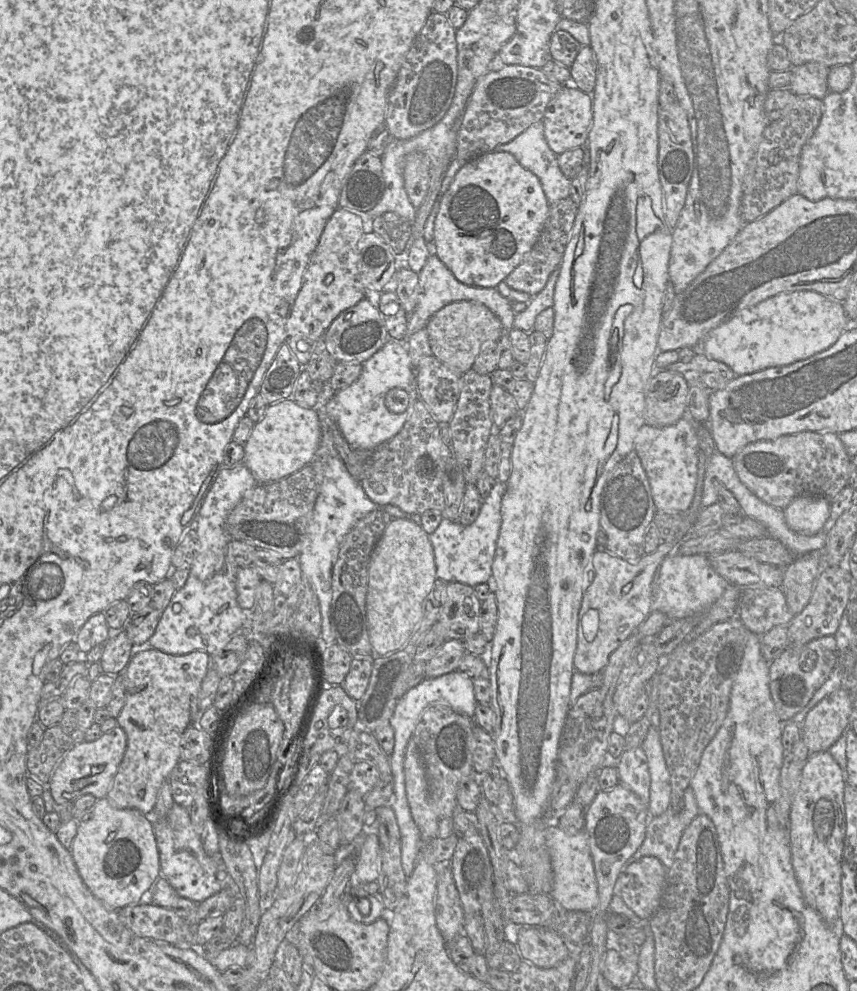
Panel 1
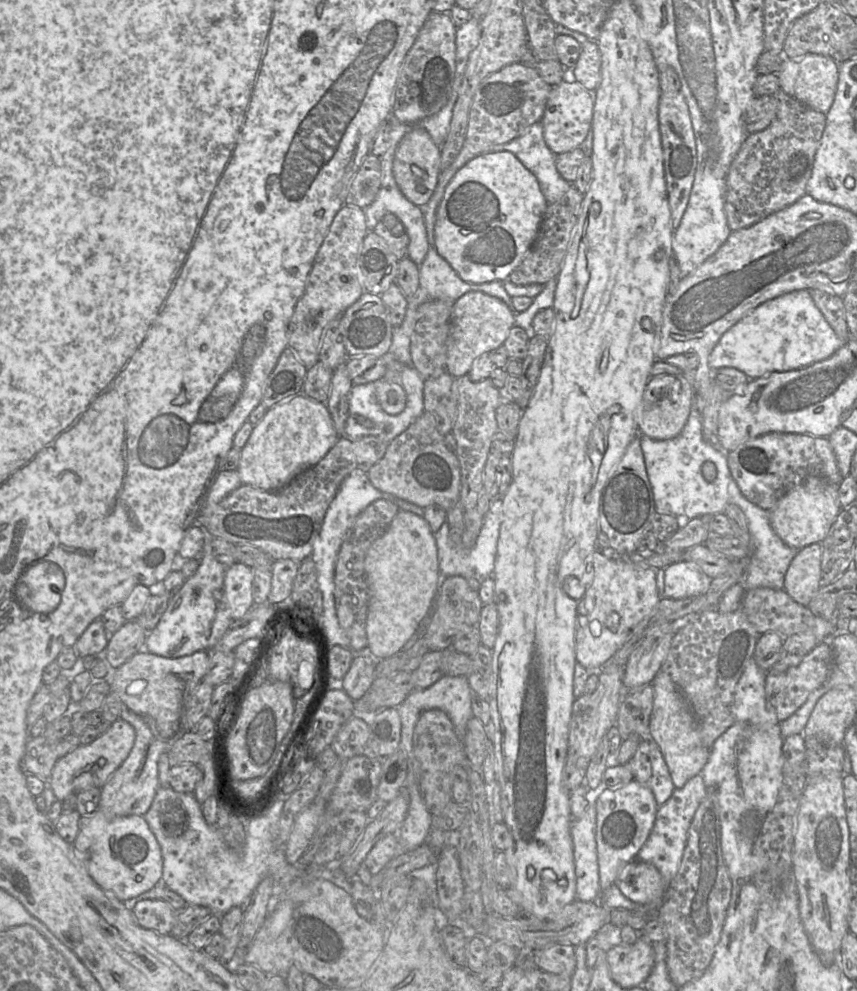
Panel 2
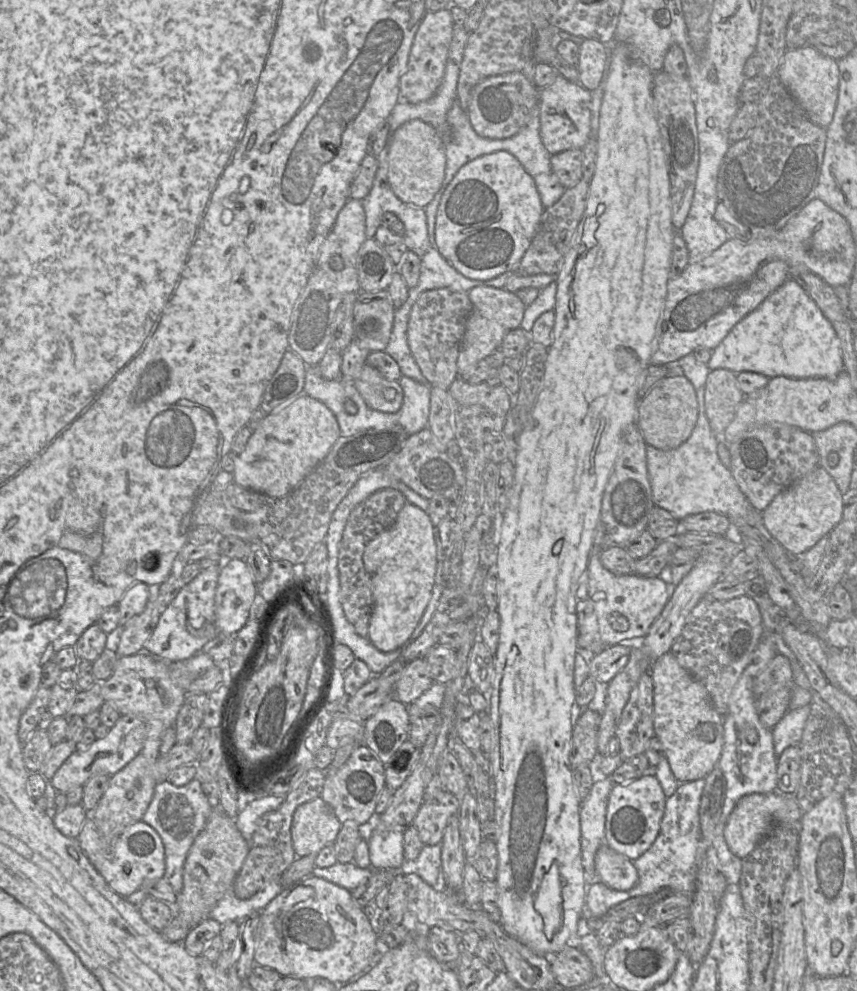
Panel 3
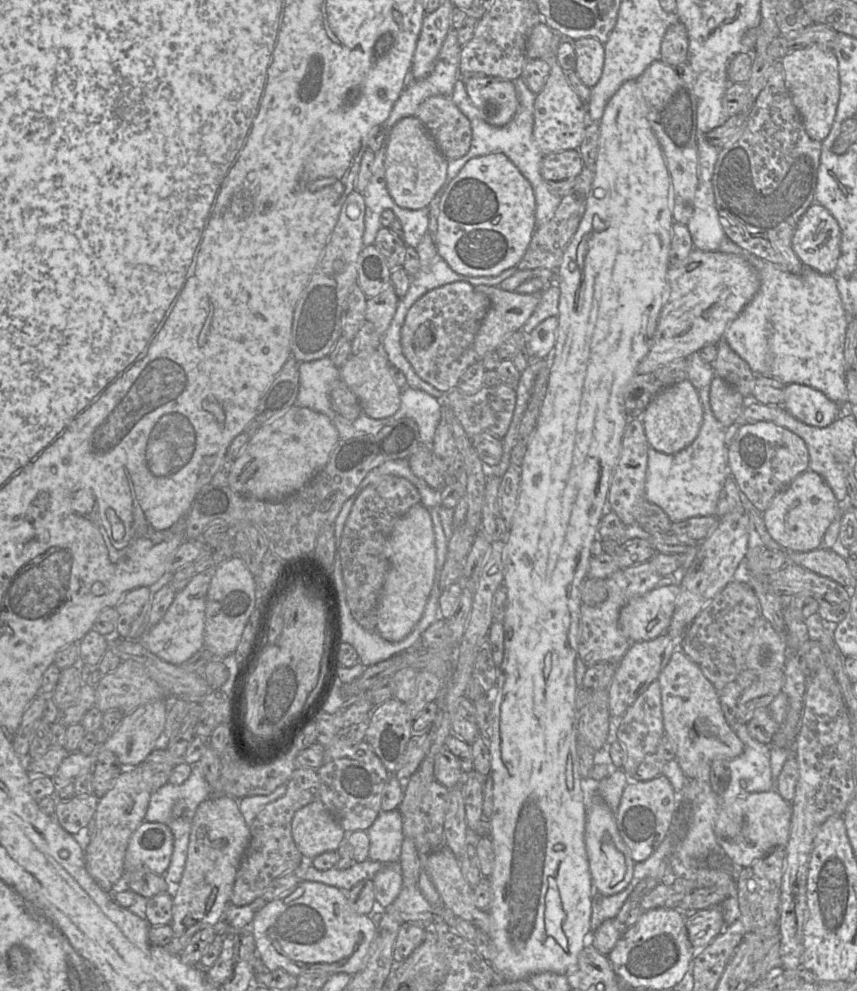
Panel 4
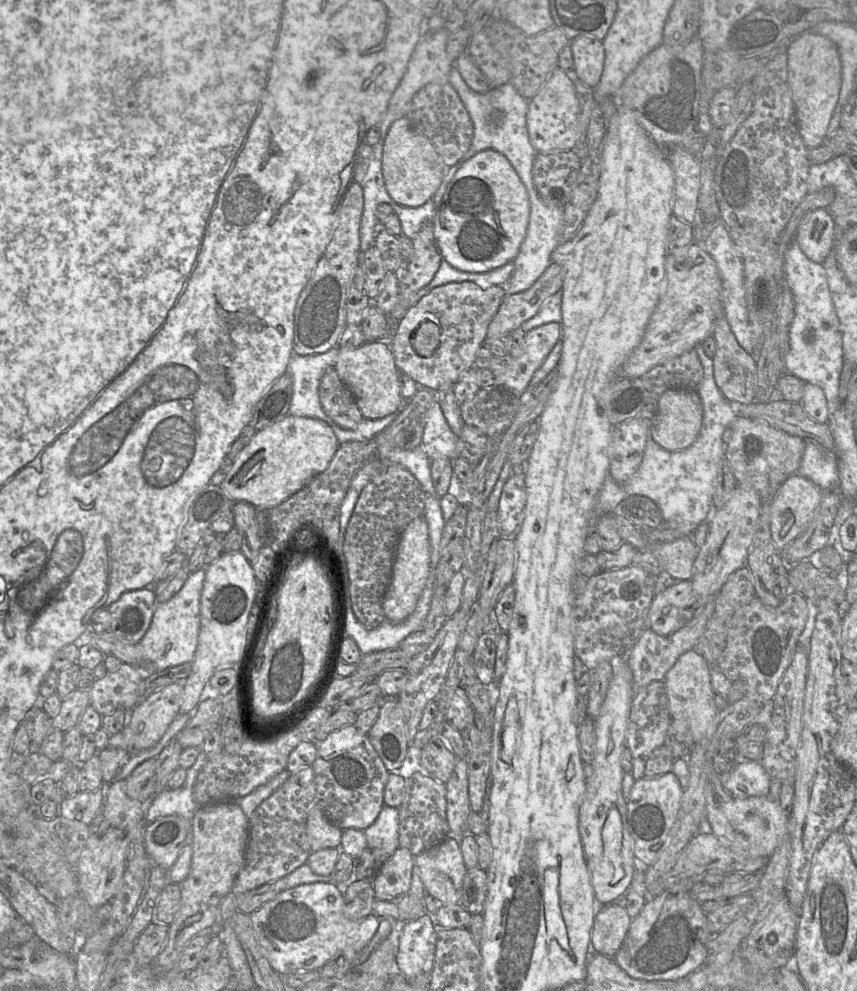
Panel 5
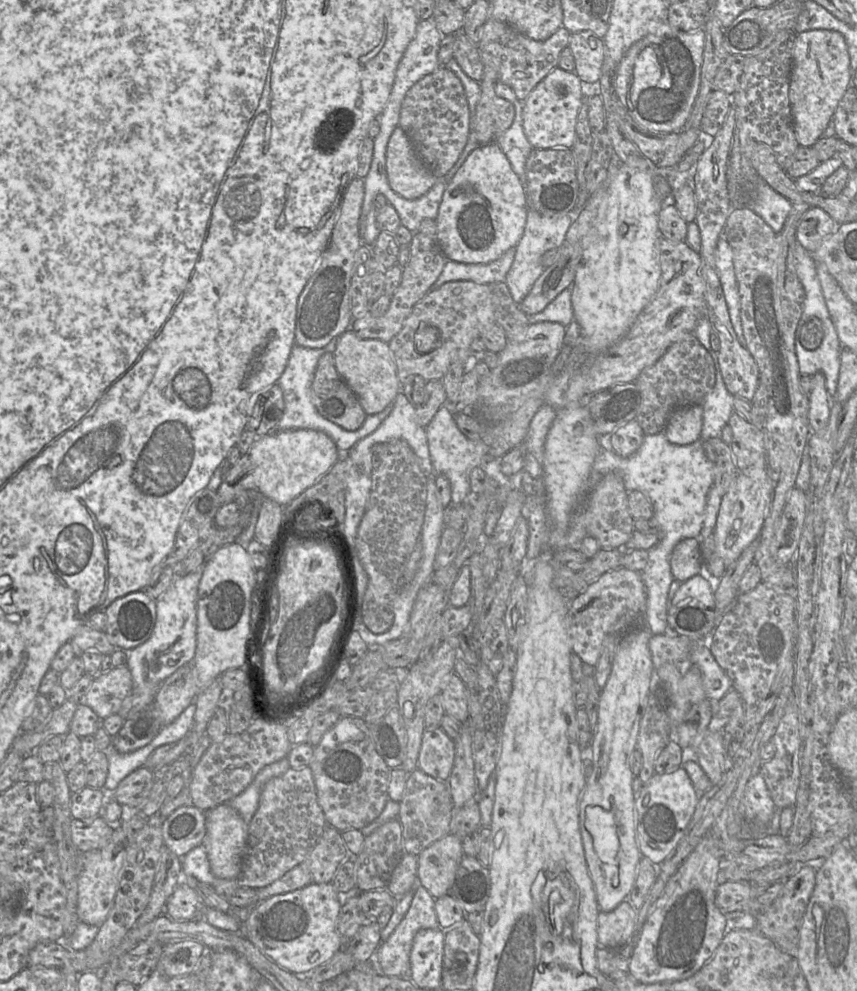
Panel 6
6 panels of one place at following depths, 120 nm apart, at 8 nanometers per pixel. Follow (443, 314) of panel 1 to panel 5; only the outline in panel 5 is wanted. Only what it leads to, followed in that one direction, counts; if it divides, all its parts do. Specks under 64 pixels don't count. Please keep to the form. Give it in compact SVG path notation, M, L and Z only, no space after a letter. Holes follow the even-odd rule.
M552 262L528 290L507 294L488 326L486 338L509 335L521 327L538 313L547 298L561 291L564 278L564 268Z

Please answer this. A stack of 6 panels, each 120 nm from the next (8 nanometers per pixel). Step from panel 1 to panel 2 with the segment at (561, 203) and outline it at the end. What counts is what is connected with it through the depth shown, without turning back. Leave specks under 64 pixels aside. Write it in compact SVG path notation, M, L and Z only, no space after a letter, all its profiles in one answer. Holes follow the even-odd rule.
M572 185L558 201L548 204L535 240L520 264L510 273L509 281L520 286L545 285L557 278L580 215L583 196Z

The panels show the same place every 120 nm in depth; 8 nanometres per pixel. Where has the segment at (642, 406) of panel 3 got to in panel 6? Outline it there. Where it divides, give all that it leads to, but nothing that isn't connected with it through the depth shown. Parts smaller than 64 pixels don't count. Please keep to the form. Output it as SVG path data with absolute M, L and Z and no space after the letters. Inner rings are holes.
M688 405L676 408L671 413L663 432L672 444L691 444L700 436L702 417L702 405Z

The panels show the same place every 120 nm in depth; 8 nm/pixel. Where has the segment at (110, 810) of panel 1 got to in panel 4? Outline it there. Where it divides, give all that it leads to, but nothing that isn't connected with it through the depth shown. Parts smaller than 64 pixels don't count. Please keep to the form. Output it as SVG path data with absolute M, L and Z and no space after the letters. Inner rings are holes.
M143 821L131 835L124 856L124 873L136 866L147 867L158 875L167 871L173 851L173 835L168 826L158 822Z

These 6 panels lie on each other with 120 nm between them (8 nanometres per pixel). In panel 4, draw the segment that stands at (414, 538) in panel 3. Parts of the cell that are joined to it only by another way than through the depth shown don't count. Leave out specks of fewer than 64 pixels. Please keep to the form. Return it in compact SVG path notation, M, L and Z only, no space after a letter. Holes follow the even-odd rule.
M423 504L413 505L395 524L385 546L389 570L377 605L375 631L389 642L407 637L421 619L429 598L436 565L436 545L430 511Z

